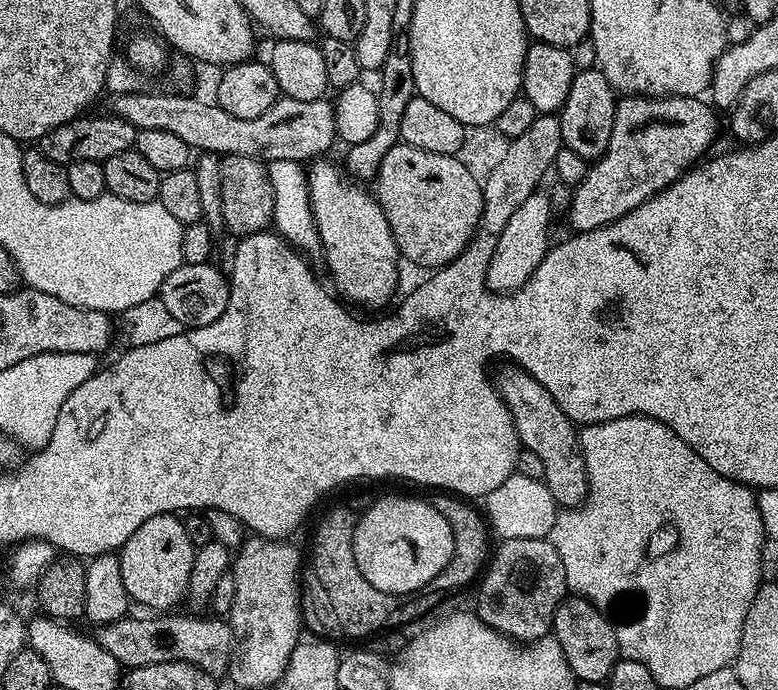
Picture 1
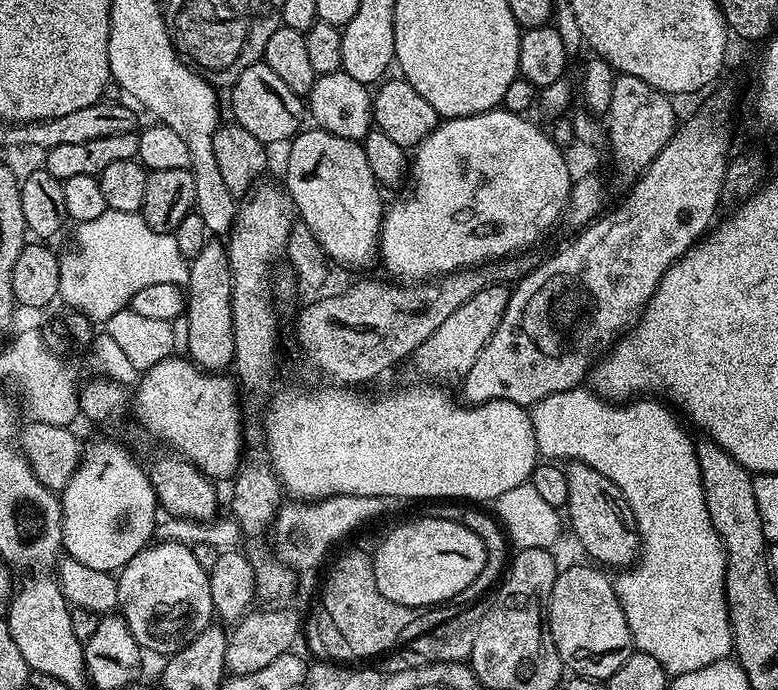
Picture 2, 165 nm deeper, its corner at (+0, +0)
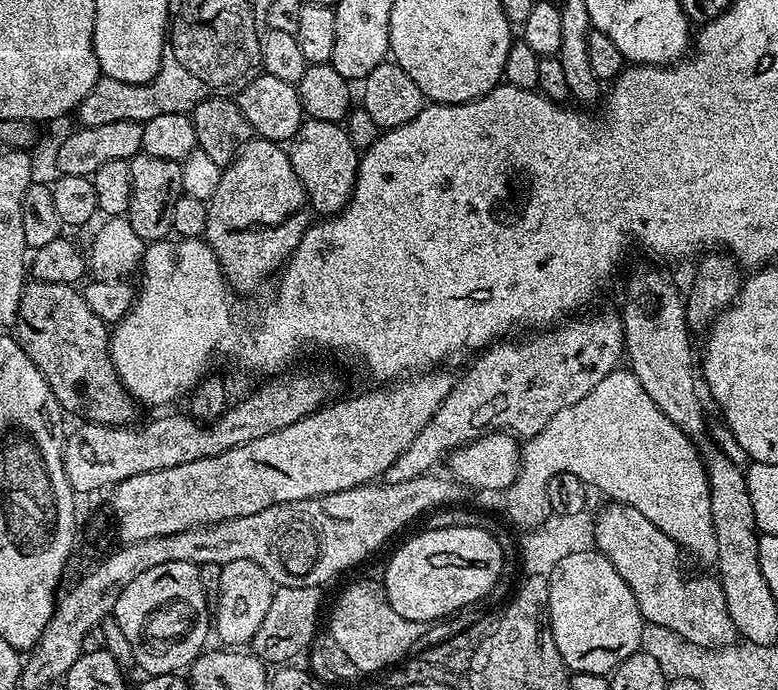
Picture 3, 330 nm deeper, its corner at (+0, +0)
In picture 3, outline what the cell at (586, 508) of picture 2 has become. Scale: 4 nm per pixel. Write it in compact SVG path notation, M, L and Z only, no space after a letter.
M615 502L605 505L596 516L596 524L594 523L595 551L601 552L610 562L610 566L614 566L618 574L622 574L622 582L630 586L630 594L634 594L634 602L638 602L638 610L645 621L666 627L678 634L681 640L692 643L695 647L720 649L735 645L738 633L730 618L730 610L726 606L719 579L715 575L687 576L680 569L681 548L673 540L666 538L666 534L662 534L662 530L658 530L658 526L654 526L654 522L634 506Z

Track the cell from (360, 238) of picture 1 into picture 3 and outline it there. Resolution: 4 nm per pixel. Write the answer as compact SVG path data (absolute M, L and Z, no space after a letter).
M305 119L287 145L287 150L290 166L294 166L294 174L298 174L306 190L311 211L321 212L319 215L324 218L341 212L352 197L352 187L360 165L358 150L354 142L350 142L347 127L334 122Z

